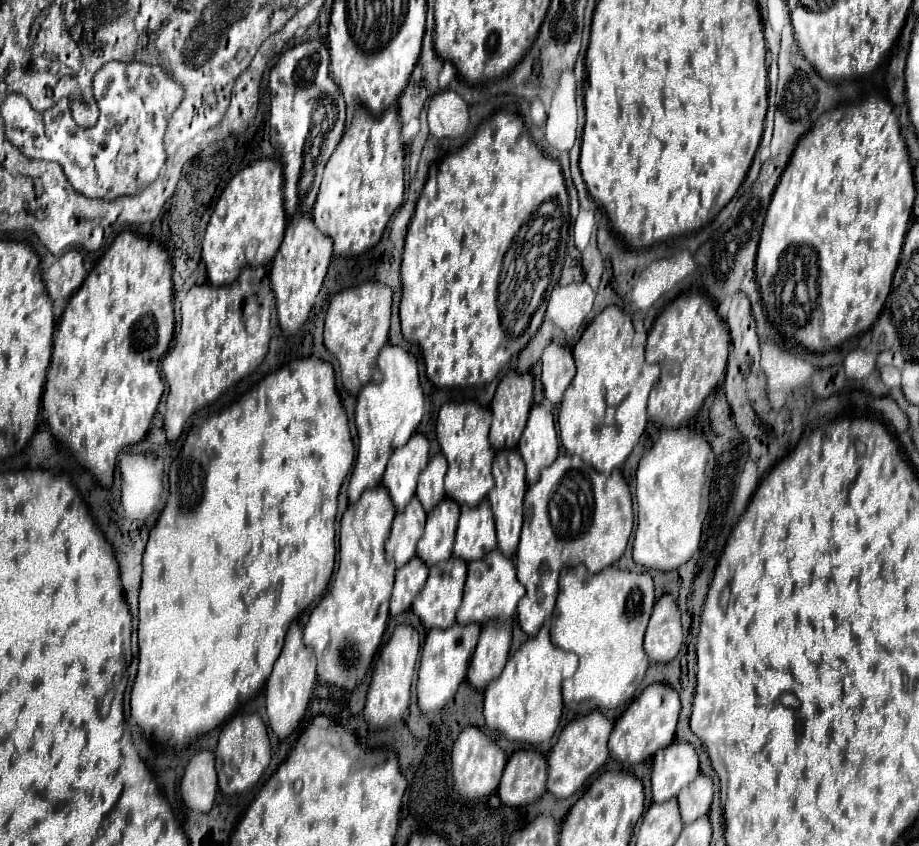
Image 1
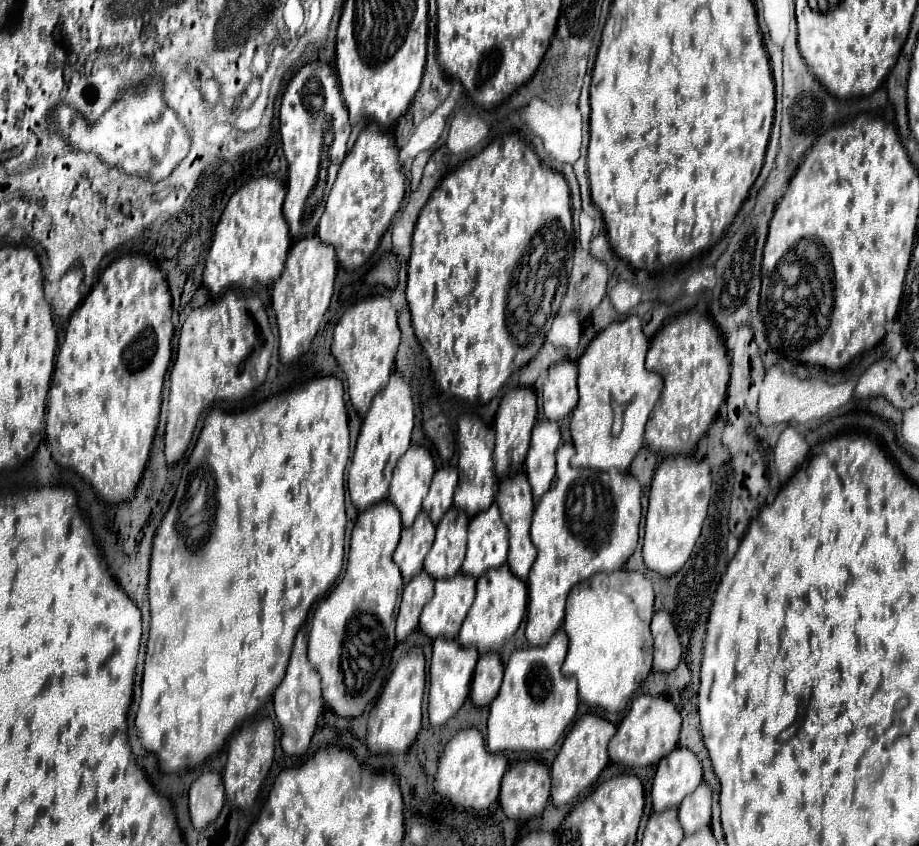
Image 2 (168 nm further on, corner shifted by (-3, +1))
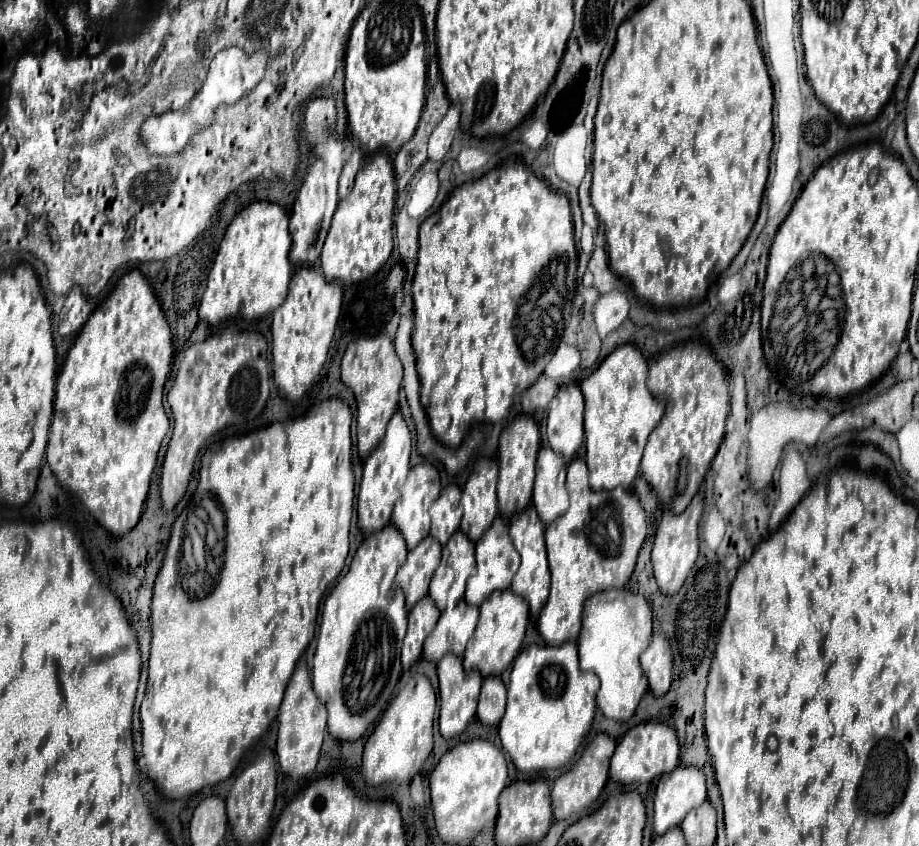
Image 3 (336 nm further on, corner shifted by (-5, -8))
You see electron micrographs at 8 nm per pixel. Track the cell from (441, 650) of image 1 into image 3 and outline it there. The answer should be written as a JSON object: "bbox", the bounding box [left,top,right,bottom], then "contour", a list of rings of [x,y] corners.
{"bbox":[437,654,481,738],"contour":[[[445,654],[437,662],[439,674],[439,732],[443,738],[453,738],[465,730],[477,710],[477,698],[481,690],[481,676],[477,672],[465,672],[461,658]]]}

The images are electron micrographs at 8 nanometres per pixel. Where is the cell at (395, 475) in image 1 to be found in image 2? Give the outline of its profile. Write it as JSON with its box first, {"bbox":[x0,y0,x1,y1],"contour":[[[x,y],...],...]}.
{"bbox":[389,447,435,527],"contour":[[[411,447],[397,463],[389,489],[389,501],[399,509],[403,527],[411,527],[429,491],[435,463],[425,447]]]}

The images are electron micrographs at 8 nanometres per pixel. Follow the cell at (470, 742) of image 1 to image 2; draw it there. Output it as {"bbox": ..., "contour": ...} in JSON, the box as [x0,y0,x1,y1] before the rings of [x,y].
{"bbox":[435,729,507,811],"contour":[[[463,729],[441,751],[435,775],[435,791],[455,805],[481,811],[487,809],[499,797],[499,785],[505,771],[507,759],[503,755],[491,755],[487,751],[481,731]]]}

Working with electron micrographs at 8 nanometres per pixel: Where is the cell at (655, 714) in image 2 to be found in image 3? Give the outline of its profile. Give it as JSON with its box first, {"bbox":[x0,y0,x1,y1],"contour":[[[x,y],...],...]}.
{"bbox":[609,722,679,784],"contour":[[[643,722],[631,728],[615,748],[609,776],[619,784],[651,782],[653,778],[673,772],[679,766],[679,738],[677,730],[665,722]]]}

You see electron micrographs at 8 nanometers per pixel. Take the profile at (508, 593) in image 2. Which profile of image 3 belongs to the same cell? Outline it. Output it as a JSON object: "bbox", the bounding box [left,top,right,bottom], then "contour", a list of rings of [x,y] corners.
{"bbox":[463,590,529,678],"contour":[[[513,590],[493,592],[493,596],[489,596],[481,604],[479,624],[477,624],[473,640],[469,640],[469,648],[465,650],[465,656],[463,656],[465,670],[475,668],[475,670],[479,670],[479,674],[483,678],[499,676],[509,666],[509,662],[517,656],[517,652],[523,644],[523,638],[525,638],[527,622],[529,622],[529,606],[521,596],[513,594]]]}

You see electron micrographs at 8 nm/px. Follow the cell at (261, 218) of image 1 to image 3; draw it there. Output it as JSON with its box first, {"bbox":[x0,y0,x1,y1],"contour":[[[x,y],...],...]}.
{"bbox":[199,202,293,328],"contour":[[[251,202],[227,226],[201,298],[199,318],[217,328],[229,316],[259,318],[279,308],[287,296],[293,264],[289,260],[289,214],[275,202]]]}

